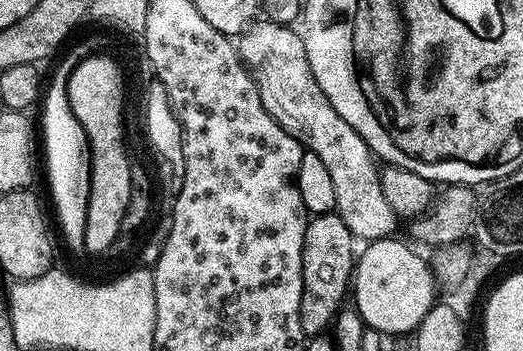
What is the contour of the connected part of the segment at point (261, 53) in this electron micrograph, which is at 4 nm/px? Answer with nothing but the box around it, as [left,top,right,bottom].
[238,21,398,241]

